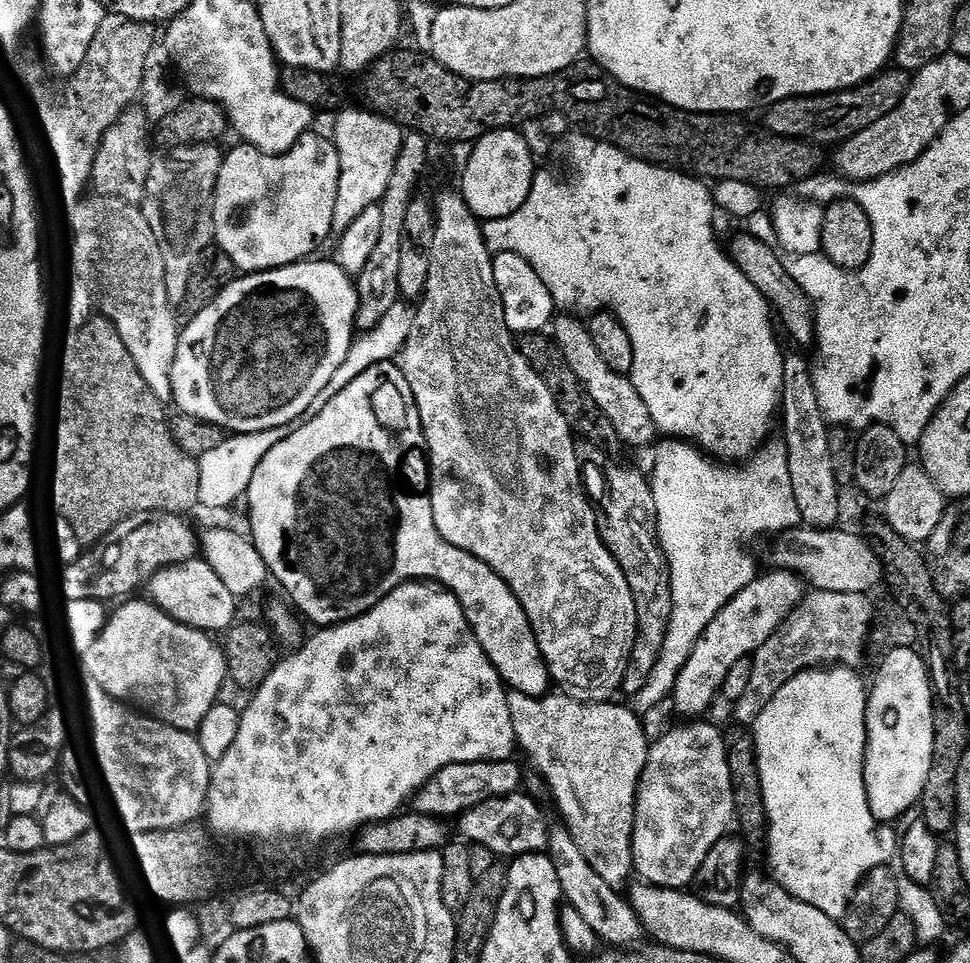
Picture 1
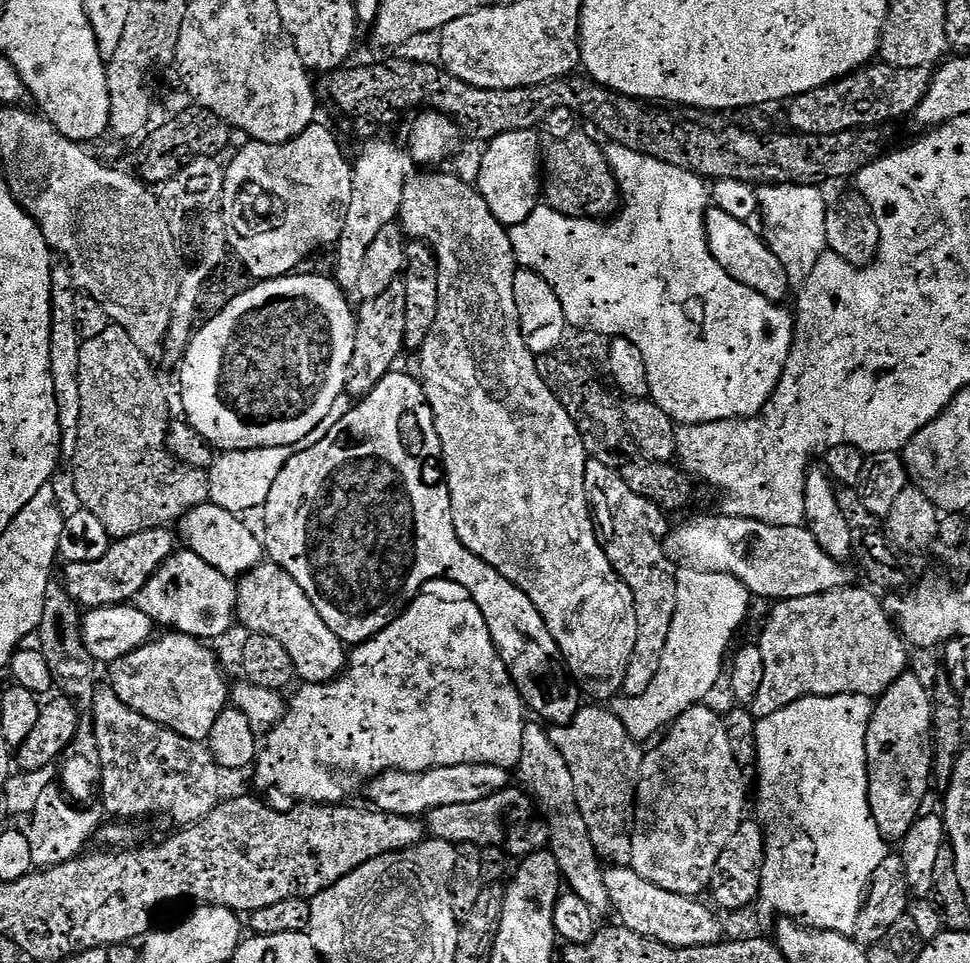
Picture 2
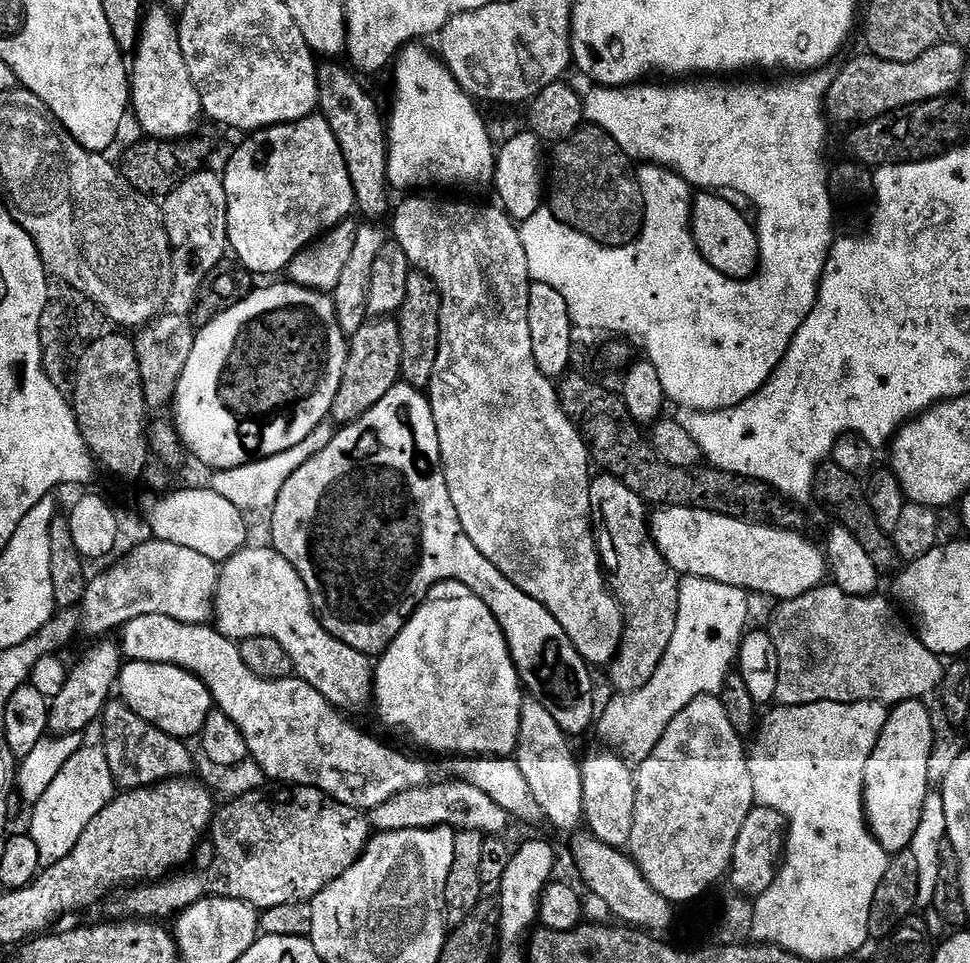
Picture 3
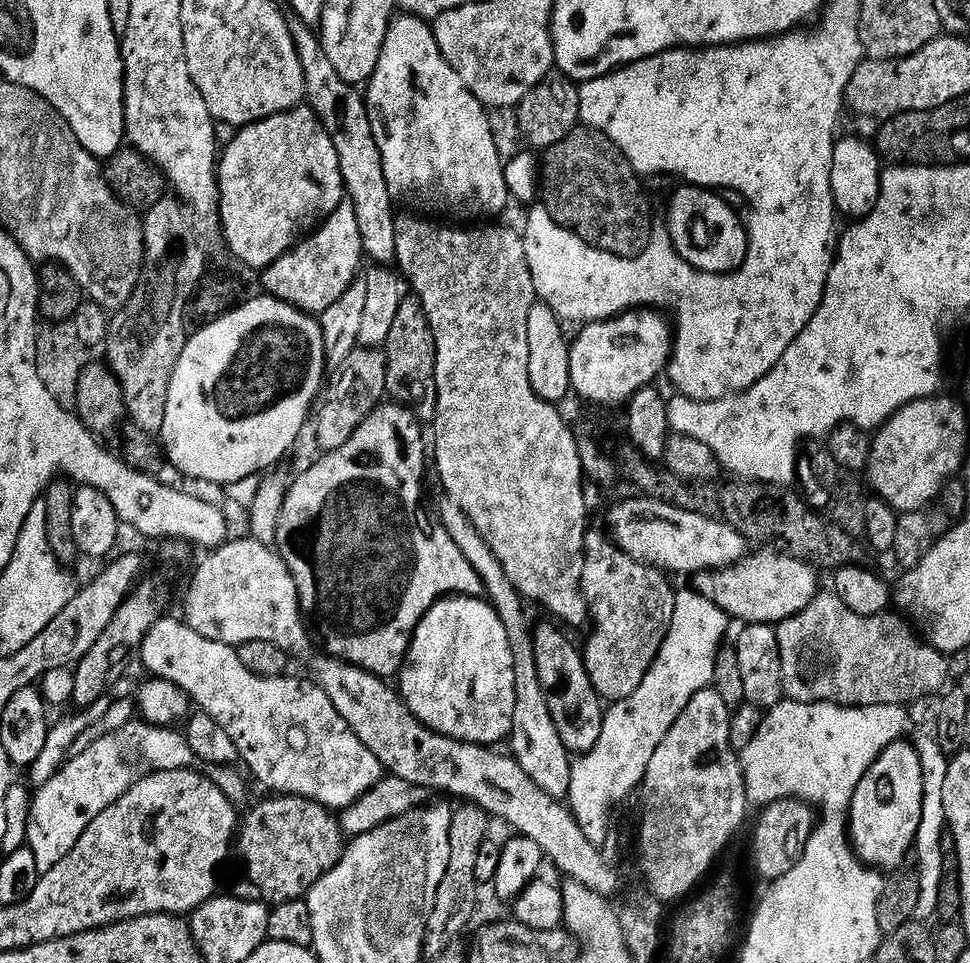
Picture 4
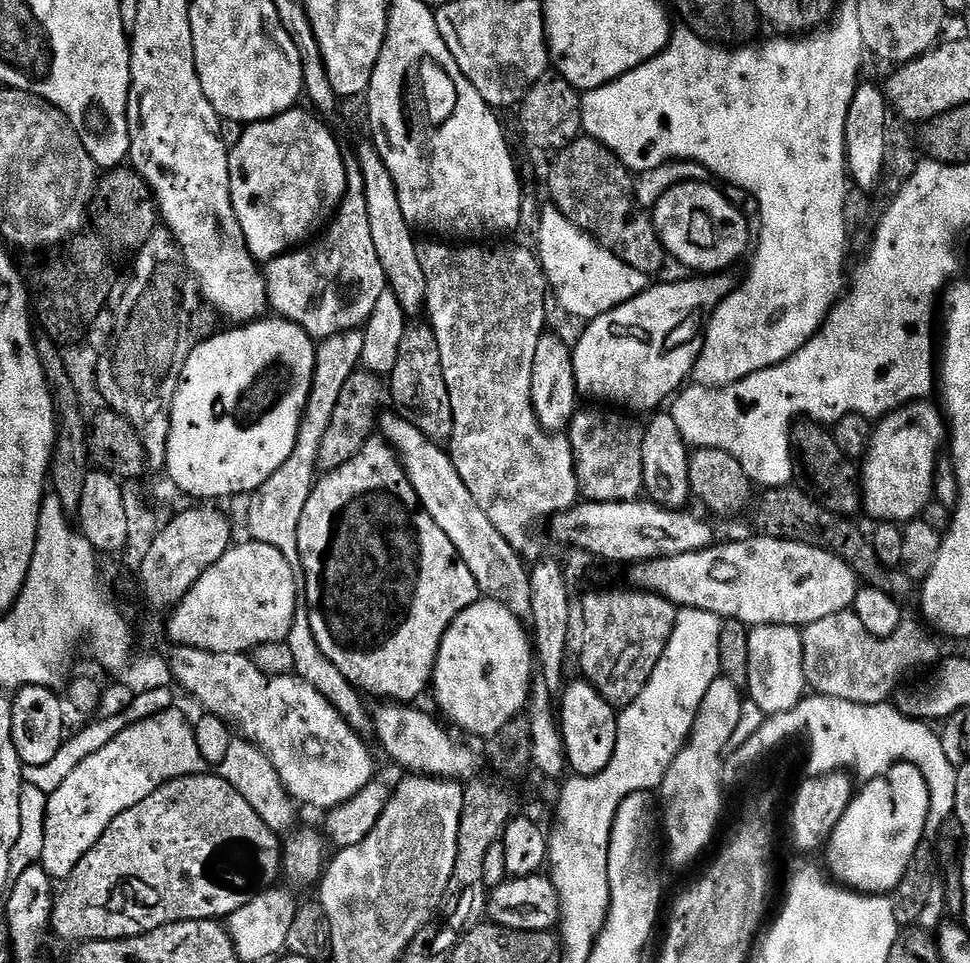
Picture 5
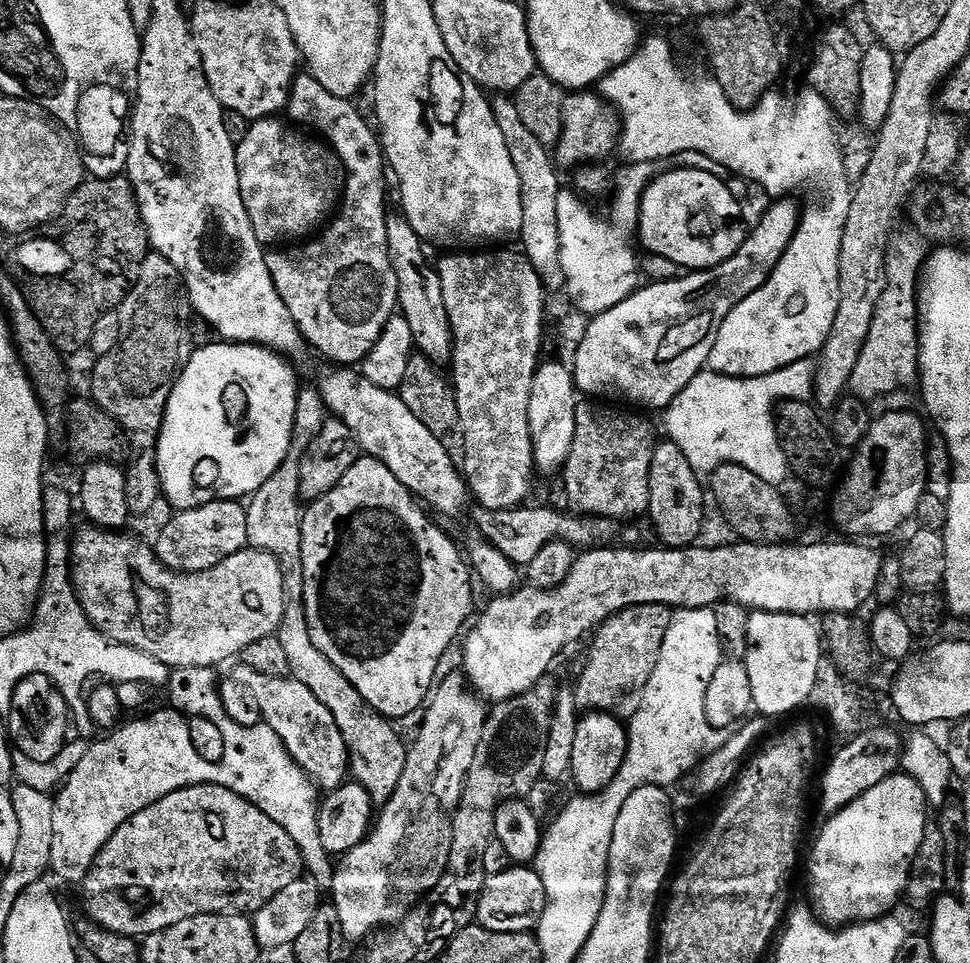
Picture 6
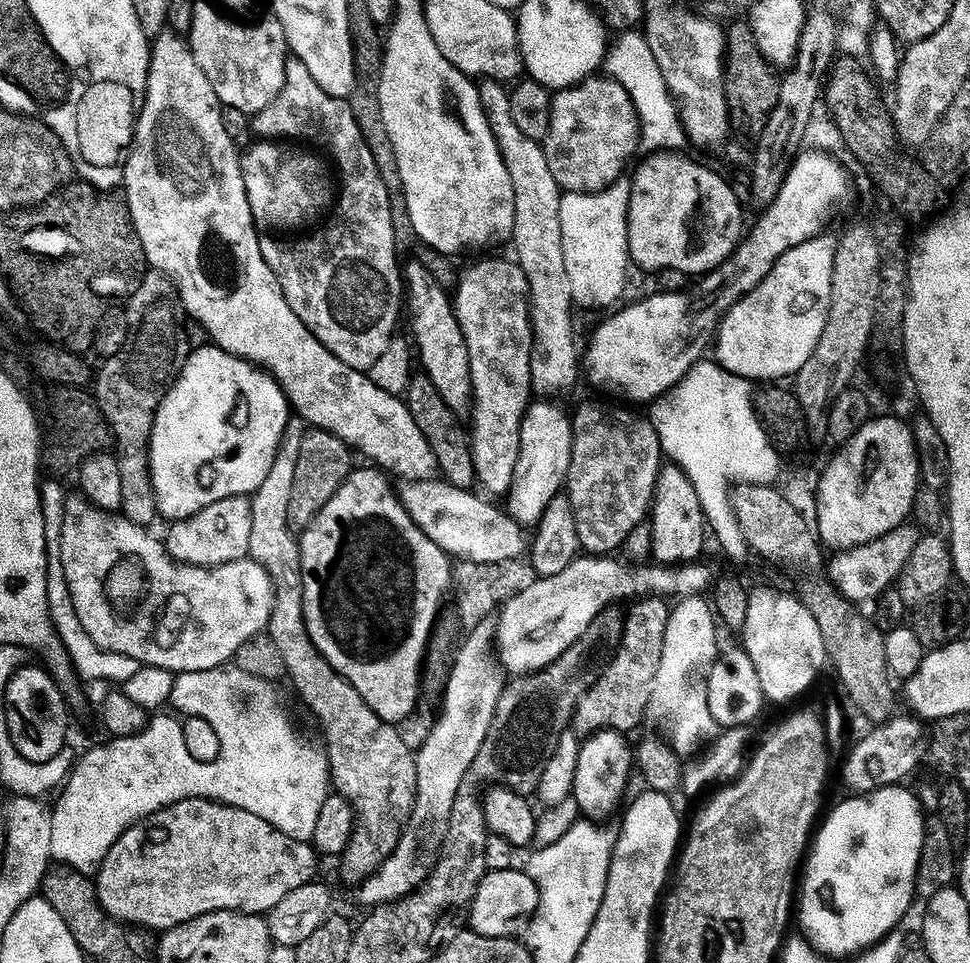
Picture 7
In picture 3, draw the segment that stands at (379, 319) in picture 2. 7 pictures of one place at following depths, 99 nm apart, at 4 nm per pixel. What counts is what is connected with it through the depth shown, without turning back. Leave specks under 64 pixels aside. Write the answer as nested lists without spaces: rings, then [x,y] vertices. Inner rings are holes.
[[[395,319],[367,321],[348,343],[346,364],[330,415],[331,421],[338,426],[352,424],[376,406],[401,377],[401,334]]]

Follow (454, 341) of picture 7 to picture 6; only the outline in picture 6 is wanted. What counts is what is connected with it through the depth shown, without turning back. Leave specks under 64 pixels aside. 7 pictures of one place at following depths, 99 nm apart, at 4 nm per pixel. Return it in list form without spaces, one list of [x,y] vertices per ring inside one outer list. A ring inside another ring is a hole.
[[[402,214],[389,215],[386,242],[398,286],[399,315],[404,316],[409,323],[410,334],[413,335],[419,355],[431,360],[436,366],[447,365],[452,359],[452,331],[449,329],[446,306],[442,302],[440,273],[433,265],[432,268],[428,265],[420,235],[412,229],[410,222]]]

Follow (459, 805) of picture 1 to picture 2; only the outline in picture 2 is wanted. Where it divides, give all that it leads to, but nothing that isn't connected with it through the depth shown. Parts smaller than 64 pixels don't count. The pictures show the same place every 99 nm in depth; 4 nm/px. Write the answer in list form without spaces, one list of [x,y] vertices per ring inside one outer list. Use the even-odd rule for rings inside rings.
[[[455,764],[428,768],[425,772],[387,770],[371,777],[368,796],[371,807],[399,816],[423,817],[436,807],[454,803],[477,802],[509,787],[509,769],[502,764]]]

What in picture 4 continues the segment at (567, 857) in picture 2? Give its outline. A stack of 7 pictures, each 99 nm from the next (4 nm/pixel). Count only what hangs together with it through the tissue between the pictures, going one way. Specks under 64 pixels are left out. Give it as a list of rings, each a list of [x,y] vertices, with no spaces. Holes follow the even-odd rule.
[[[445,499],[444,502],[440,508],[440,516],[438,512],[439,523],[448,531],[450,538],[454,538],[458,550],[466,554],[466,562],[470,562],[470,566],[474,566],[474,570],[482,578],[485,593],[498,618],[502,618],[502,626],[506,626],[506,634],[510,638],[516,674],[516,705],[510,737],[511,755],[520,763],[522,770],[526,770],[526,774],[530,774],[530,778],[534,778],[534,782],[538,782],[538,786],[546,790],[546,794],[550,794],[555,800],[563,801],[570,790],[573,757],[558,734],[558,726],[554,726],[554,718],[550,714],[550,706],[546,702],[544,687],[539,678],[536,637],[534,627],[532,628],[532,616],[528,613],[529,605],[520,595],[520,591],[512,585],[510,578],[506,576],[506,570],[502,570],[502,562],[498,562],[494,550],[490,550],[482,534],[478,534],[468,515],[451,499]]]

